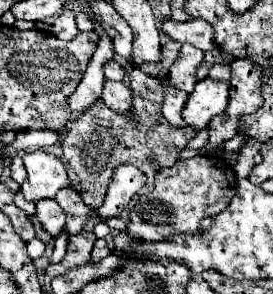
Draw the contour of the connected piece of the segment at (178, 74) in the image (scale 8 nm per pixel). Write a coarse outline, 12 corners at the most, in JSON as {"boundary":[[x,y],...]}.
{"boundary":[[182,44],[168,82],[190,94],[202,50]]}

